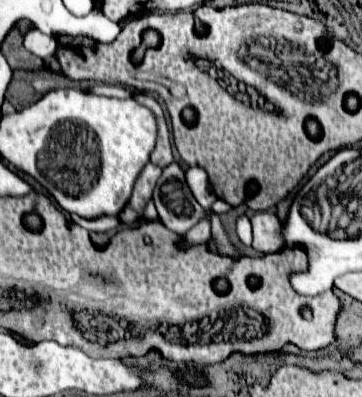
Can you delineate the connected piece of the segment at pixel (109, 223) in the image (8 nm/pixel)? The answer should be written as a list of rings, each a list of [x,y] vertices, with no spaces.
[[[72,215],[72,221],[88,231],[98,231],[98,233],[115,230],[120,225],[118,217],[106,217],[106,215],[102,219],[82,219],[78,215]]]

